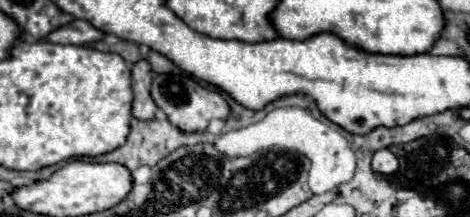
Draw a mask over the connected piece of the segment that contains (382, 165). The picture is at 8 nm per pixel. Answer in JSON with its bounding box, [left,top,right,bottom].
[372,148,398,176]

